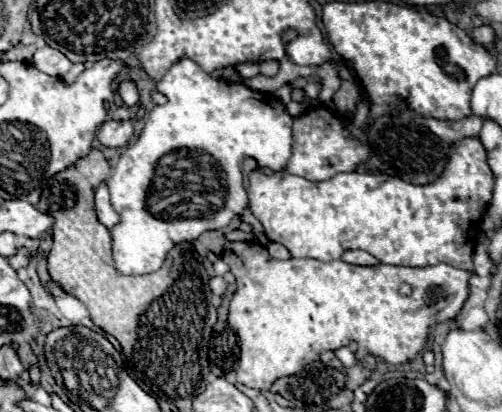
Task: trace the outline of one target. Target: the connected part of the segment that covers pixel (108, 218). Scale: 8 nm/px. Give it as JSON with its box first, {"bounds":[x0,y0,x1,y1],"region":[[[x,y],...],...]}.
{"bounds":[96,182,118,228],"region":[[[102,182],[96,190],[96,212],[98,212],[98,220],[106,226],[112,228],[118,222],[118,214],[110,204],[110,194],[108,194],[108,186],[106,182]]]}

